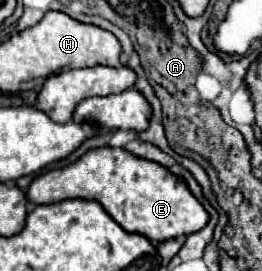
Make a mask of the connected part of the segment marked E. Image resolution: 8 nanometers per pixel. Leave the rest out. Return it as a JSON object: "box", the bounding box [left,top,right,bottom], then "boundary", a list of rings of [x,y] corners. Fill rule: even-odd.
{"box":[27,148,209,244],"boundary":[[[95,148],[65,168],[39,174],[31,182],[27,198],[33,204],[53,204],[69,198],[97,200],[127,232],[139,232],[153,244],[189,236],[209,224],[209,212],[191,194],[183,178],[157,162],[129,154],[125,148]]]}

